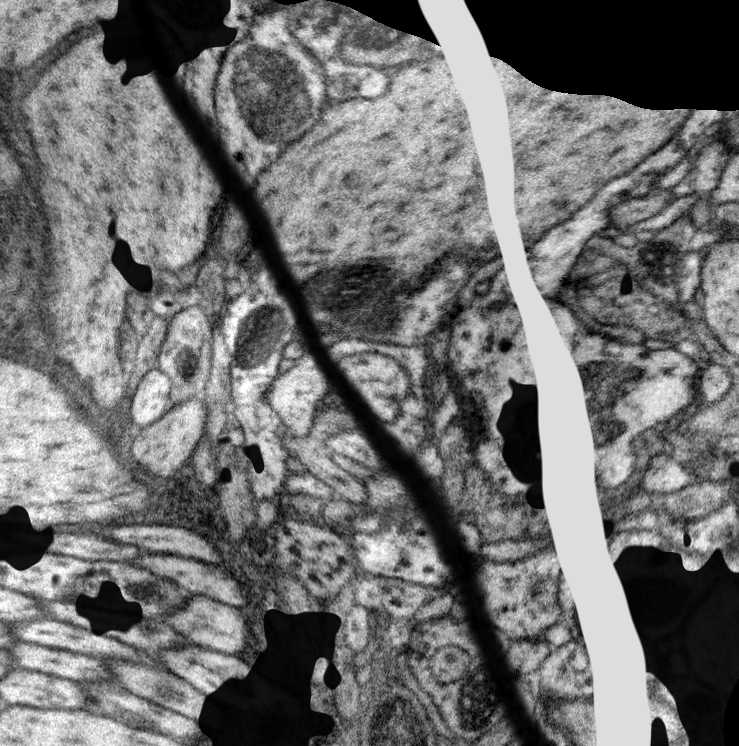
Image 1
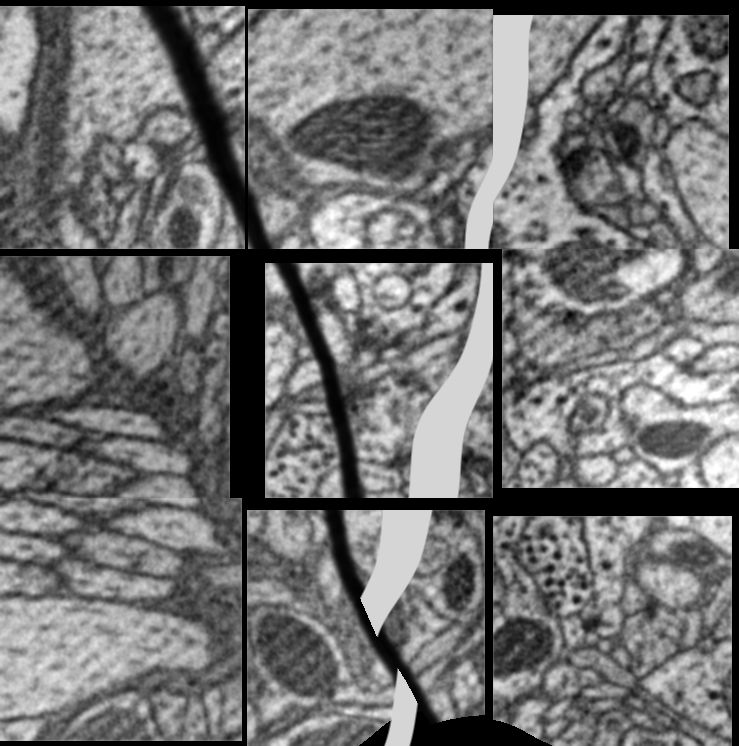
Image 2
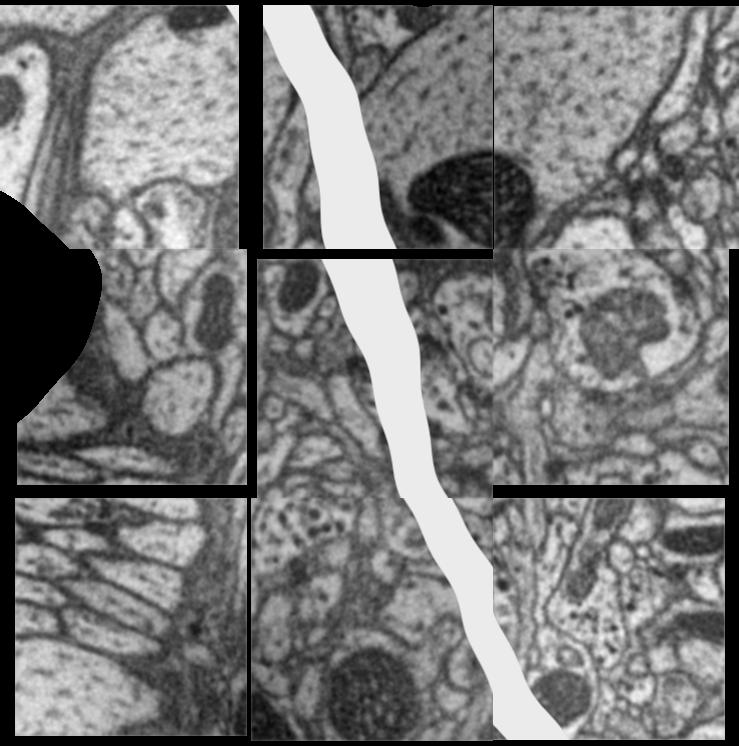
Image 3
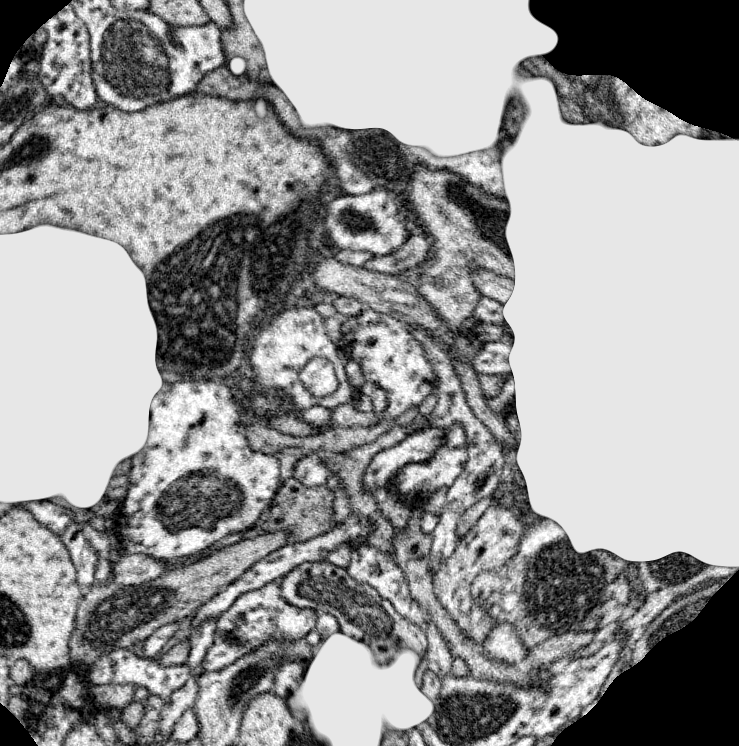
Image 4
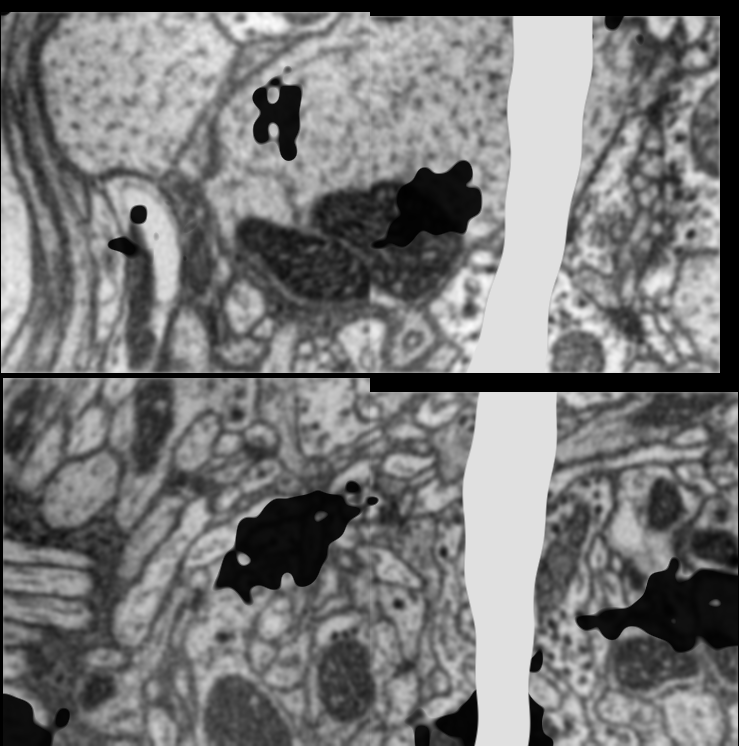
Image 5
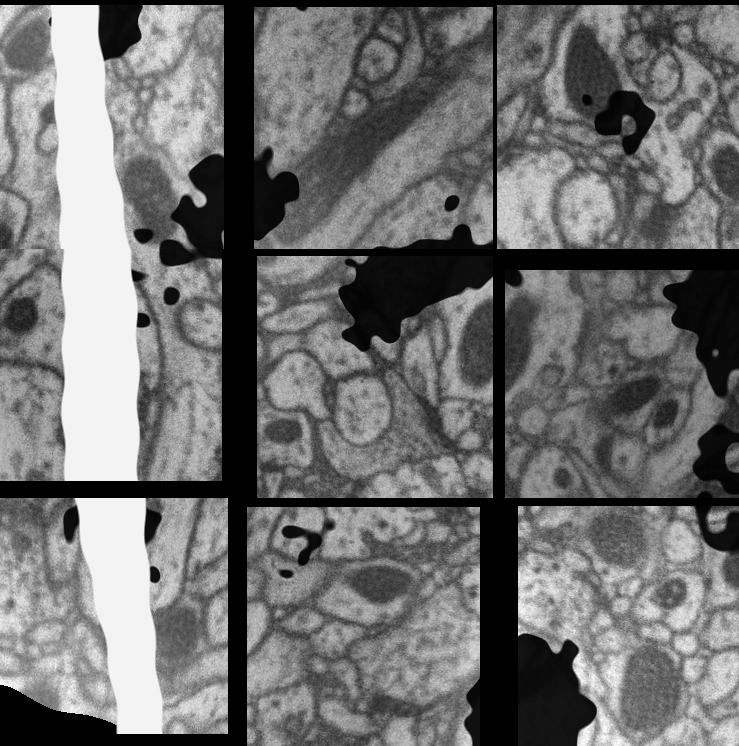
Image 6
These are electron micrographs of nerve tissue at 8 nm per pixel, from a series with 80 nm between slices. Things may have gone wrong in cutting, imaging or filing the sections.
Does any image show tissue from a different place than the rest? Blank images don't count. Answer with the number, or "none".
6

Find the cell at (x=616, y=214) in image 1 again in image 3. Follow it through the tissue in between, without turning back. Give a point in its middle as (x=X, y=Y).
(x=674, y=141)

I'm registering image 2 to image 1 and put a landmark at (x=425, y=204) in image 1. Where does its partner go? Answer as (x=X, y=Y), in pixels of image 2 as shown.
(x=422, y=51)

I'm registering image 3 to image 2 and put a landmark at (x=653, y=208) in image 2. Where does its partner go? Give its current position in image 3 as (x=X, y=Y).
(x=702, y=256)

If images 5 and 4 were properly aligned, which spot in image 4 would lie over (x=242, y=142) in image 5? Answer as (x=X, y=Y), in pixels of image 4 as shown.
(x=268, y=131)

